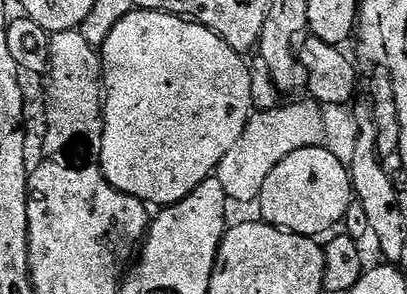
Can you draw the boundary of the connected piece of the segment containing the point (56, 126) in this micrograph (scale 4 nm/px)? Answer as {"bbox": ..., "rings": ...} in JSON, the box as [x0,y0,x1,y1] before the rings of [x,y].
{"bbox":[43,29,104,158],"rings":[[[79,29],[52,34],[46,78],[48,128],[43,153],[54,158],[65,153],[62,151],[80,136],[103,131],[104,85],[101,55]]]}

